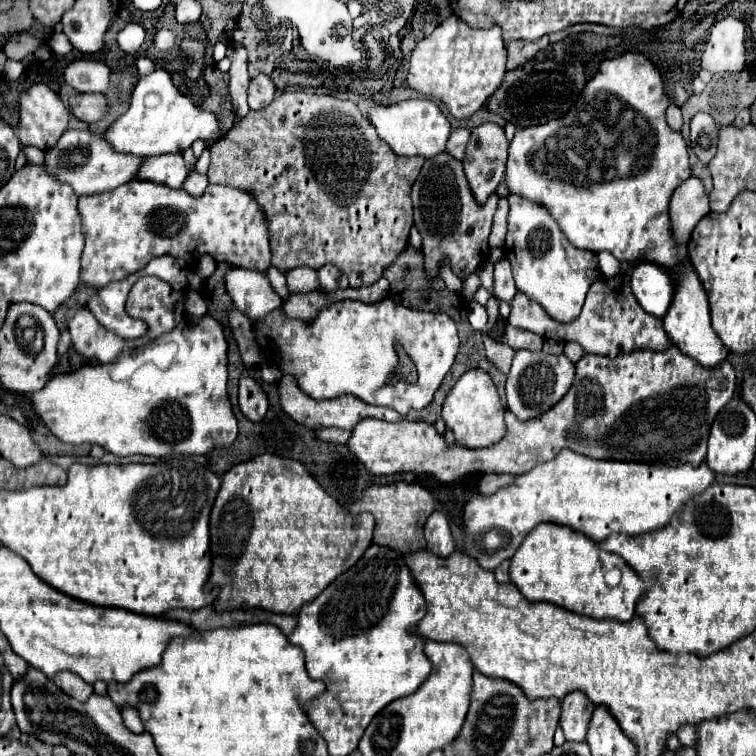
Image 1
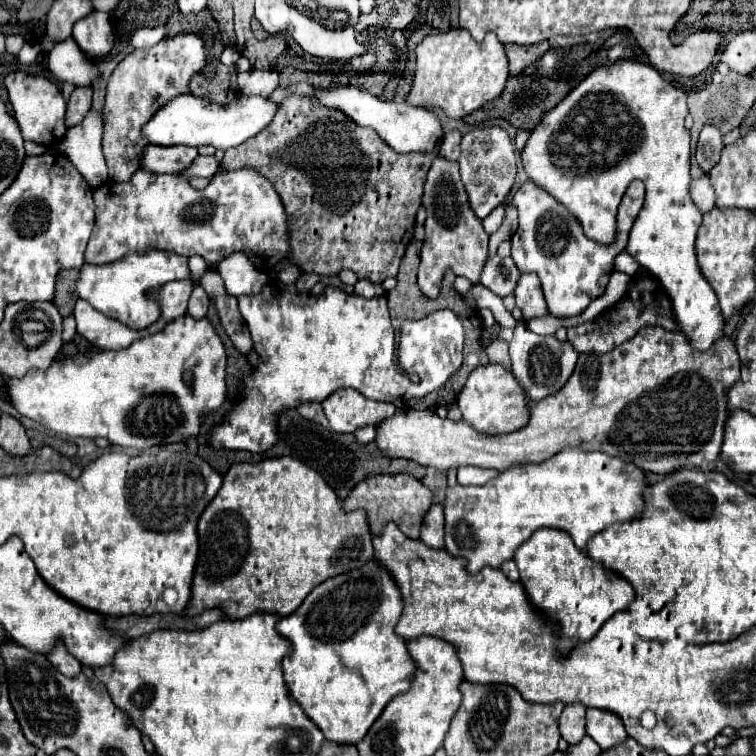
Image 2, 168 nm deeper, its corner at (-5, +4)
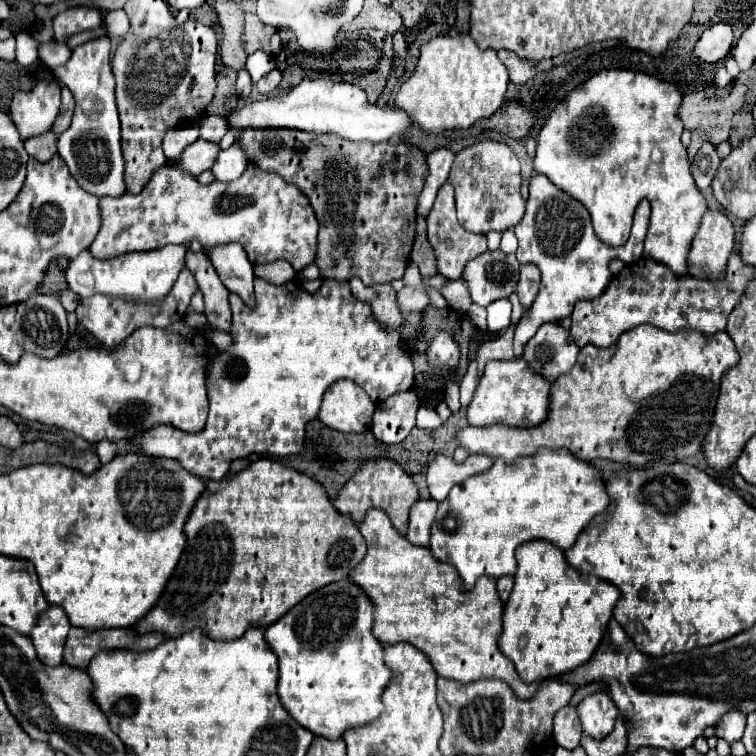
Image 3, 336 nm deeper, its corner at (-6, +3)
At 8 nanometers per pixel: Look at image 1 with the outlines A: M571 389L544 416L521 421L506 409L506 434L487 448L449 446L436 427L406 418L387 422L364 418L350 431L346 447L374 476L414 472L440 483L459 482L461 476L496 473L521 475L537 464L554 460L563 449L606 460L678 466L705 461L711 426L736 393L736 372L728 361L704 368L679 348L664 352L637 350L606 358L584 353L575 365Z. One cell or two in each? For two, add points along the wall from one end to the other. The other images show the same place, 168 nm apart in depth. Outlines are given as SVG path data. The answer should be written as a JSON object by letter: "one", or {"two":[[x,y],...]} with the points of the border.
{"A":"one"}

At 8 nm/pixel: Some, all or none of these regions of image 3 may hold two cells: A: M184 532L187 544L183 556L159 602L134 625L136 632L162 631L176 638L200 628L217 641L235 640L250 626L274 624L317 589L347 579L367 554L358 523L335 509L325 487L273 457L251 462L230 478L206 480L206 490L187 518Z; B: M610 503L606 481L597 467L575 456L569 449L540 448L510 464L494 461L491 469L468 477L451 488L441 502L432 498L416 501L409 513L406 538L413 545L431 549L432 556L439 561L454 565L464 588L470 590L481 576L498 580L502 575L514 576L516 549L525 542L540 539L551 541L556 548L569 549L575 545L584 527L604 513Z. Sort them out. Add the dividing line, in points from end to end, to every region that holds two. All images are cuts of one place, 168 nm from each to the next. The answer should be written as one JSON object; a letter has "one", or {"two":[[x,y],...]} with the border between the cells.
{"A":"one","B":{"two":[[438,502],[434,520],[430,526],[428,546]]}}

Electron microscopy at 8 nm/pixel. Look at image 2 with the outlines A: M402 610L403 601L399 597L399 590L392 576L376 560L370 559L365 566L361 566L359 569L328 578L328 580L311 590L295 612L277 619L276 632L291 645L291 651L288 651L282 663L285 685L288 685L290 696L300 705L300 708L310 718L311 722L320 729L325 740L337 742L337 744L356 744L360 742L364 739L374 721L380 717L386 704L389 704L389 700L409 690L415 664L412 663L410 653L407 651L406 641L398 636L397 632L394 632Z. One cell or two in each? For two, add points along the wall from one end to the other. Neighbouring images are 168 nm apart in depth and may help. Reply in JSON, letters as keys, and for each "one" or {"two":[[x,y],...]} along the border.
{"A":"one"}

